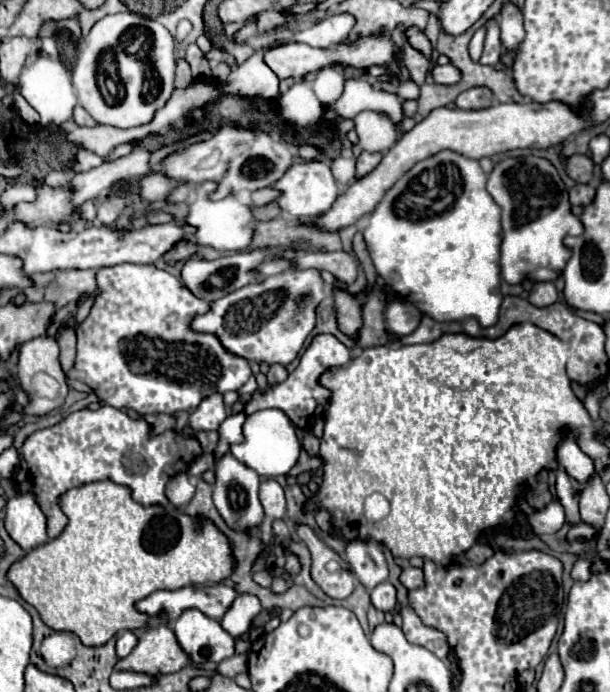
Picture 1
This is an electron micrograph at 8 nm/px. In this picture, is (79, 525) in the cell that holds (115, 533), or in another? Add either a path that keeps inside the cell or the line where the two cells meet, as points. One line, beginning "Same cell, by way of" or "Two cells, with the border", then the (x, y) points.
Same cell, by way of (107, 529)

